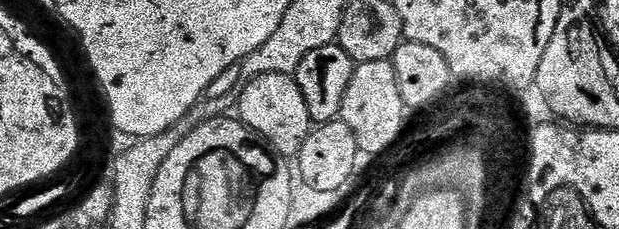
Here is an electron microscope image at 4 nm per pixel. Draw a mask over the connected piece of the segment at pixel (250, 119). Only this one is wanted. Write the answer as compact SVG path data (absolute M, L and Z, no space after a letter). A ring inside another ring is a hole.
M258 75L242 87L238 98L238 117L244 126L255 131L274 153L280 156L298 155L301 144L305 144L305 140L311 134L313 123L309 116L309 108L305 104L305 96L301 96L301 88L295 83L292 75Z

